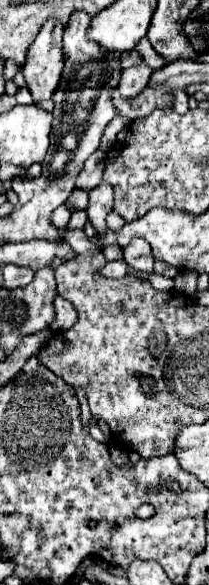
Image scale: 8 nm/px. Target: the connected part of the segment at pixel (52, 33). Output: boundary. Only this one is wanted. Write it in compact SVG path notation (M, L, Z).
M46 21L28 49L26 65L22 73L26 77L26 87L38 105L50 99L60 83L62 75L62 25L58 21Z

